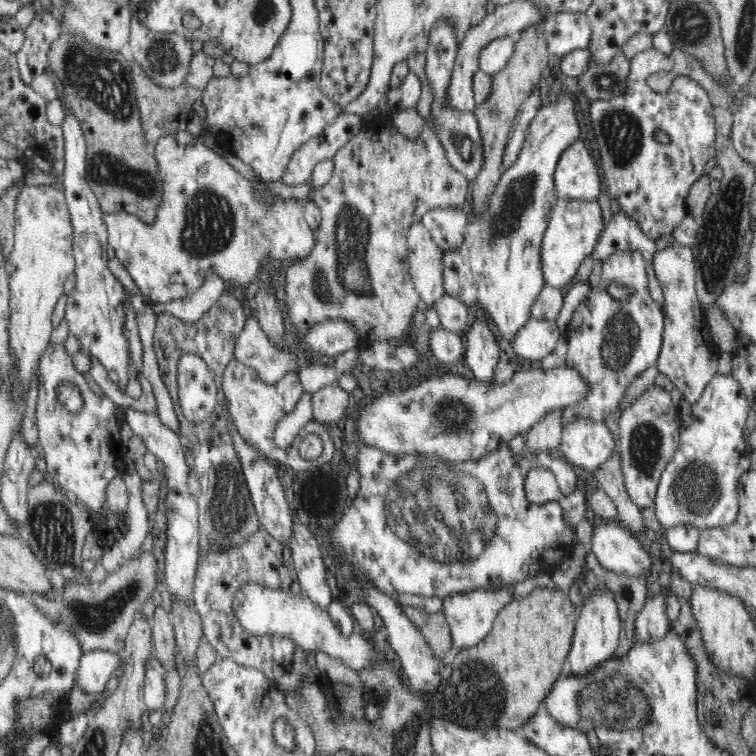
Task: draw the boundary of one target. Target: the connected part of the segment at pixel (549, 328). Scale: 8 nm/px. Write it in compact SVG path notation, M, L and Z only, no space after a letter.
M530 319L510 344L515 354L527 365L531 360L542 360L556 348L561 332L551 320Z

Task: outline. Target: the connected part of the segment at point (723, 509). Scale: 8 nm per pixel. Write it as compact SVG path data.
M717 373L710 379L700 398L690 406L694 422L683 429L678 448L665 466L655 499L655 514L666 530L680 525L694 526L699 531L733 524L739 512L738 478L750 469L750 456L744 438L744 427L749 427L751 402L741 384L731 373Z

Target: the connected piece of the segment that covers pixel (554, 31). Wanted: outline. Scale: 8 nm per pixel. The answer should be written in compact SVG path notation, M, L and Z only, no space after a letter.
M558 12L546 18L542 24L544 28L544 39L550 56L562 58L577 49L589 47L592 28L588 16L585 13Z

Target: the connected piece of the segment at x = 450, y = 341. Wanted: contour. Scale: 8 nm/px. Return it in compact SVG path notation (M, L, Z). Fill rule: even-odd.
M439 326L430 331L429 349L440 362L458 362L465 354L461 334Z

